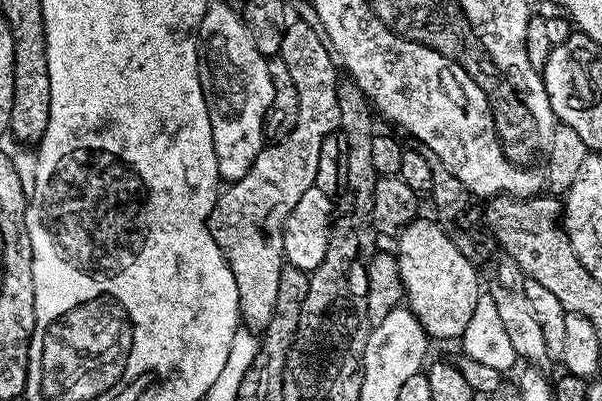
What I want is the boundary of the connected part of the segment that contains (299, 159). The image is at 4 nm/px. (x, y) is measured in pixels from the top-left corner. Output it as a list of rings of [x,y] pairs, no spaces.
[[[292,19],[283,32],[279,51],[285,66],[289,66],[289,74],[293,74],[293,86],[297,86],[297,126],[284,140],[264,146],[257,158],[253,158],[253,166],[249,166],[245,178],[230,181],[220,191],[207,219],[207,229],[213,242],[217,242],[233,270],[242,323],[251,330],[266,328],[273,314],[277,302],[277,282],[285,263],[283,223],[297,202],[301,202],[301,194],[315,186],[321,142],[325,142],[328,134],[339,126],[337,89],[340,77],[335,76],[337,64],[320,29],[312,24]]]

